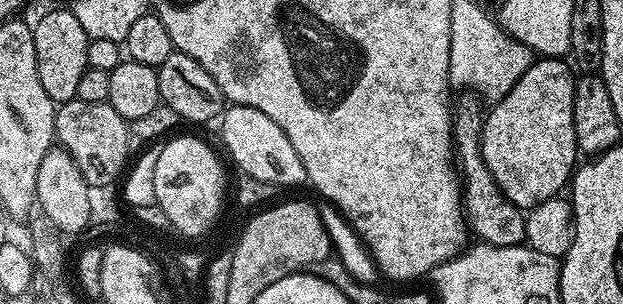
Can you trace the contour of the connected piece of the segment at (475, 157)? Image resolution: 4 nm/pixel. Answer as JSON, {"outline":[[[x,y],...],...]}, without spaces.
{"outline":[[[470,90],[464,91],[462,95],[464,96],[460,100],[458,97],[457,103],[453,108],[451,134],[455,137],[455,155],[463,185],[463,210],[467,214],[470,231],[474,235],[476,232],[479,235],[478,239],[484,244],[492,244],[493,246],[517,246],[518,244],[524,243],[527,238],[525,234],[525,222],[527,218],[524,209],[517,207],[513,202],[509,202],[509,198],[505,198],[505,194],[501,190],[501,186],[497,186],[493,174],[489,174],[489,166],[485,166],[485,158],[483,157],[482,150],[485,108],[481,103],[480,97]]]}

